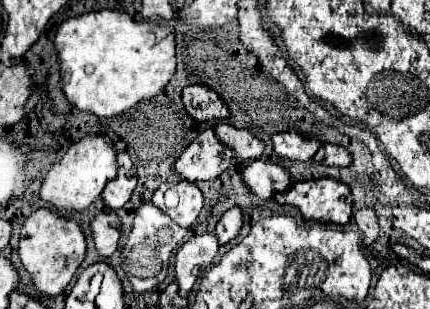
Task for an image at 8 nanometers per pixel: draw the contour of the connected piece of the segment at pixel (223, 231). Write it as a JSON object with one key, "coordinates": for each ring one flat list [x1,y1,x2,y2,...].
{"coordinates":[[238,206,230,208,230,210,222,216,222,220,220,220,218,226,216,226,216,236,218,236,218,242,220,242,220,244,228,244,232,238,238,236,238,232,240,232,240,228,242,228,242,224,244,224,244,218,242,218,242,216,244,216,244,214,242,214,242,208,238,208]]}

